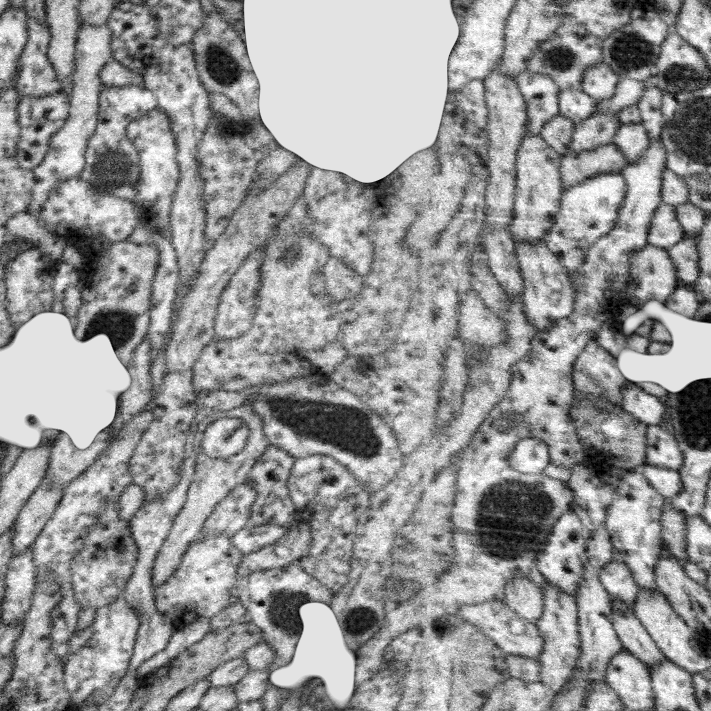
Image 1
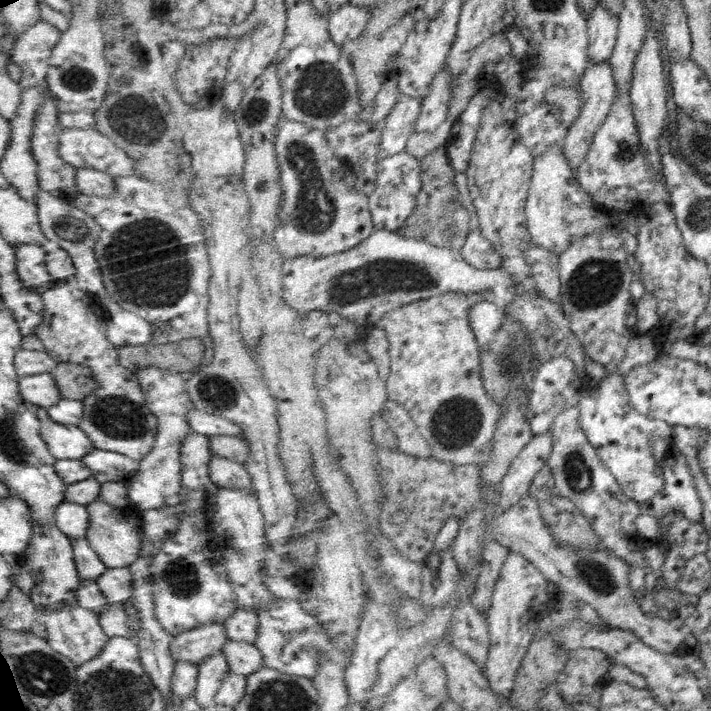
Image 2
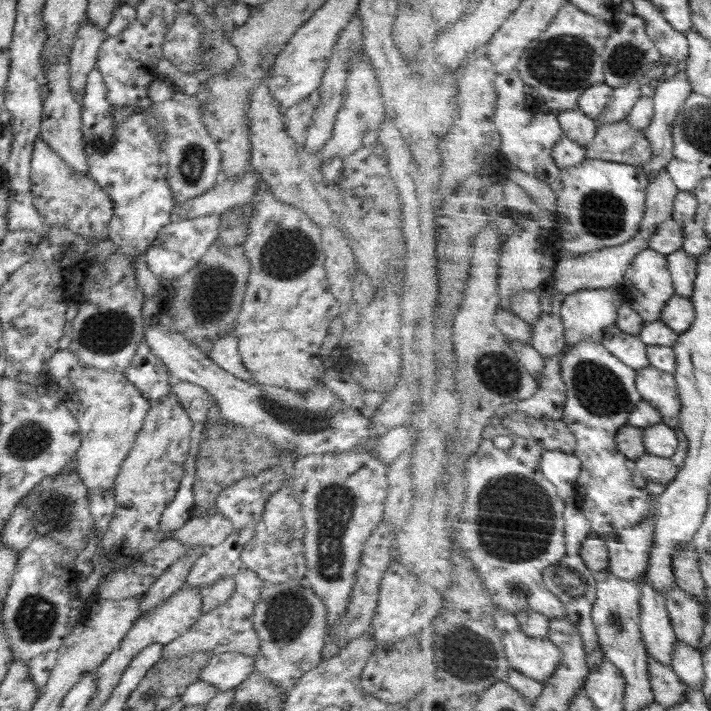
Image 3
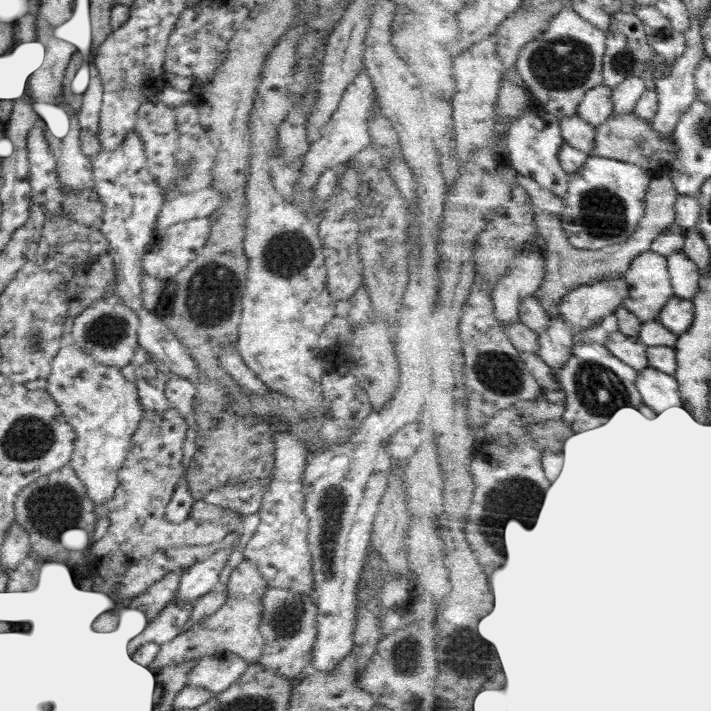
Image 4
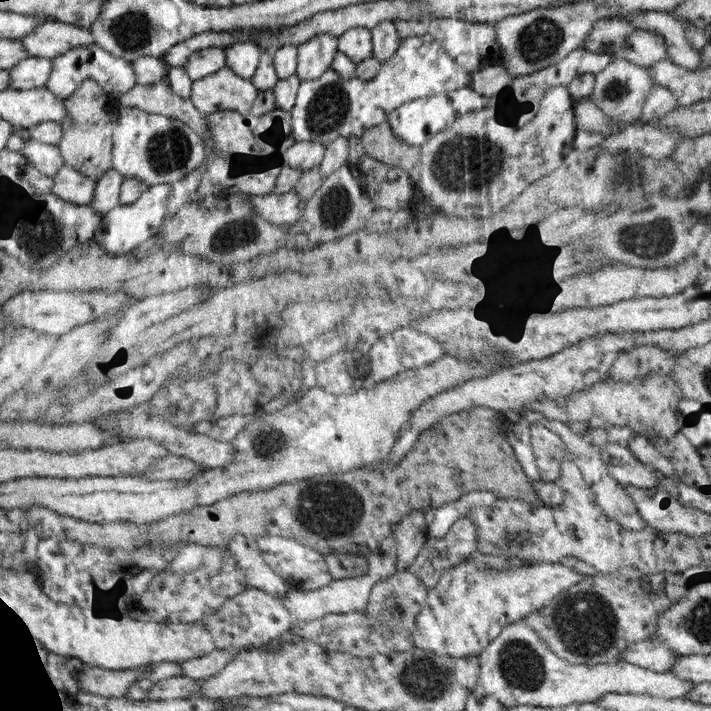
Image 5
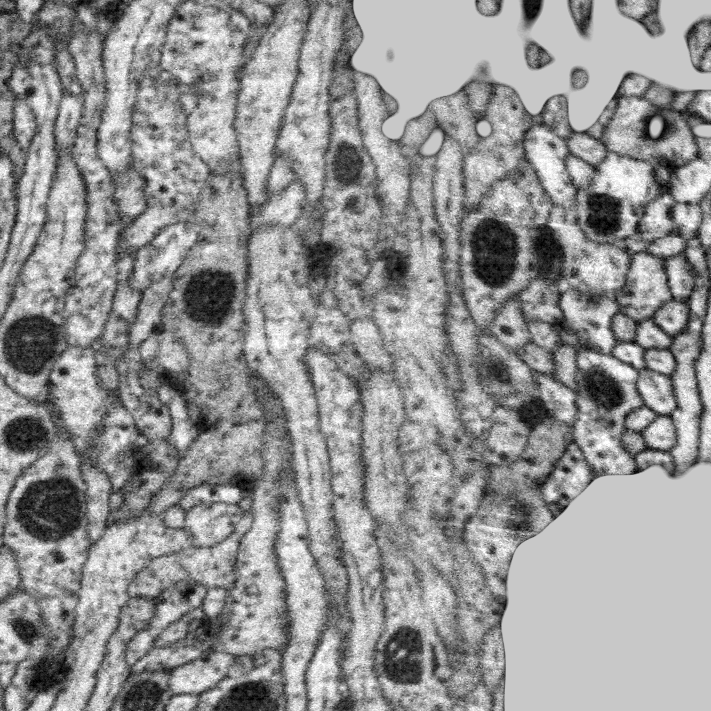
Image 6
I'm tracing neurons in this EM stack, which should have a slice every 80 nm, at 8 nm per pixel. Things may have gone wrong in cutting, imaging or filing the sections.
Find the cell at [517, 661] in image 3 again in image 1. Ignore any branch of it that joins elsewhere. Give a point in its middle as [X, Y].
[517, 636]

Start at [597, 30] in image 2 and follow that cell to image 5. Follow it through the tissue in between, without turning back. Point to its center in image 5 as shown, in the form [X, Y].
[697, 668]

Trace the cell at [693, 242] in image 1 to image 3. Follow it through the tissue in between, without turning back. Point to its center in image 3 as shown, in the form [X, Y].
[685, 267]

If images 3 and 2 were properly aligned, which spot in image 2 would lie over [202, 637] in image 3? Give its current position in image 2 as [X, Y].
[391, 37]

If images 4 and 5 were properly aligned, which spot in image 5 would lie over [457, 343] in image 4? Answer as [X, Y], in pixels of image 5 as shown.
[320, 250]

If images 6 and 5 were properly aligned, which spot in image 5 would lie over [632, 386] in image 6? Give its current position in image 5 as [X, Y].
[316, 83]

